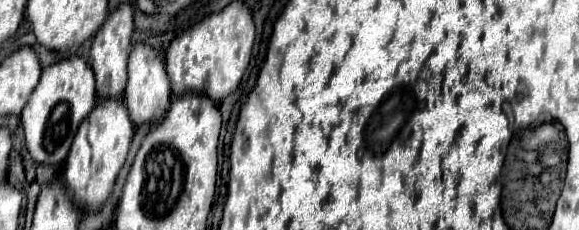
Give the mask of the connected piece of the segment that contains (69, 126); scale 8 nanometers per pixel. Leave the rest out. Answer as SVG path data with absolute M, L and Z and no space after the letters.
M64 58L60 62L50 64L42 70L40 82L30 94L24 110L22 110L22 128L26 136L26 148L36 162L60 166L70 150L78 124L90 114L90 108L96 102L96 86L92 66L80 58Z

